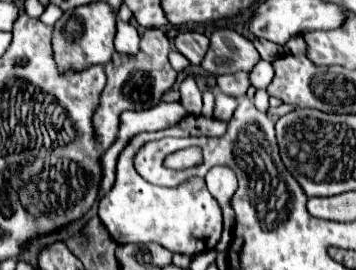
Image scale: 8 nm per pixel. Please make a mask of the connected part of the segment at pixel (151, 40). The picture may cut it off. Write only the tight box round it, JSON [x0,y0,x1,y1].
[94,29,176,149]

